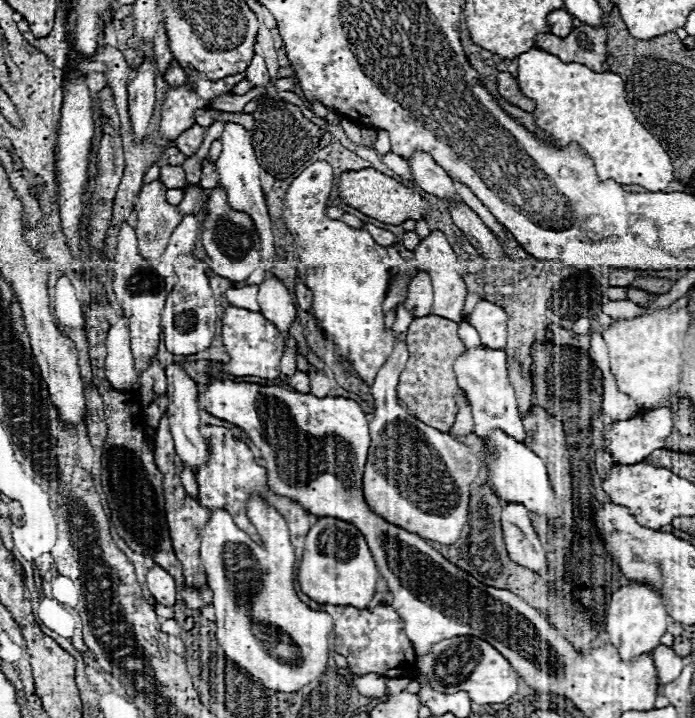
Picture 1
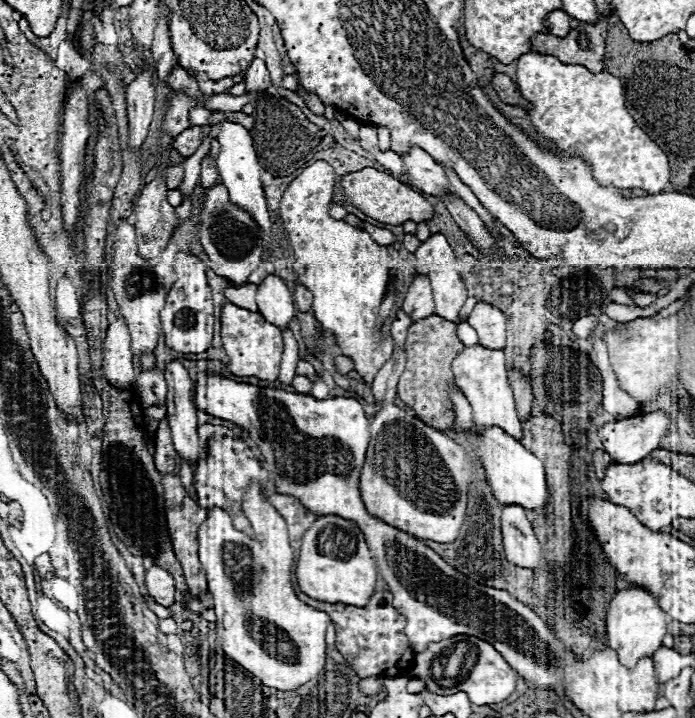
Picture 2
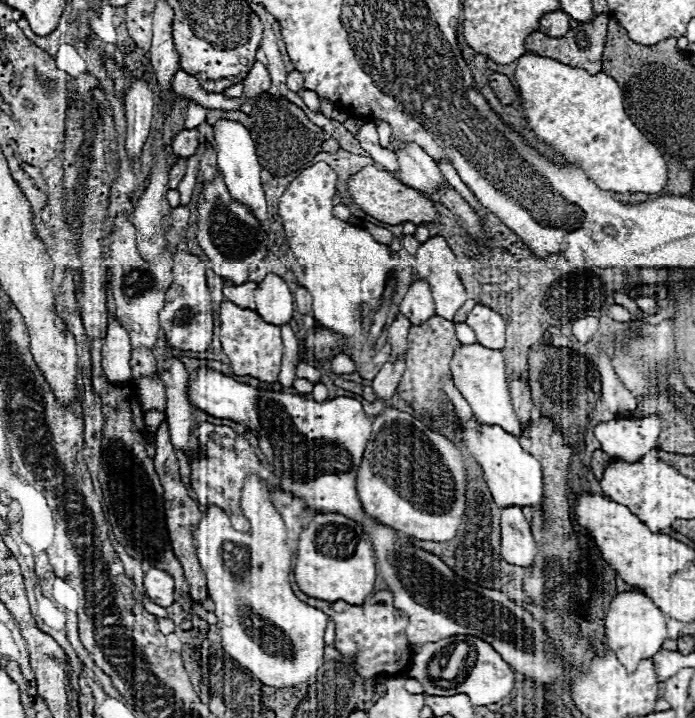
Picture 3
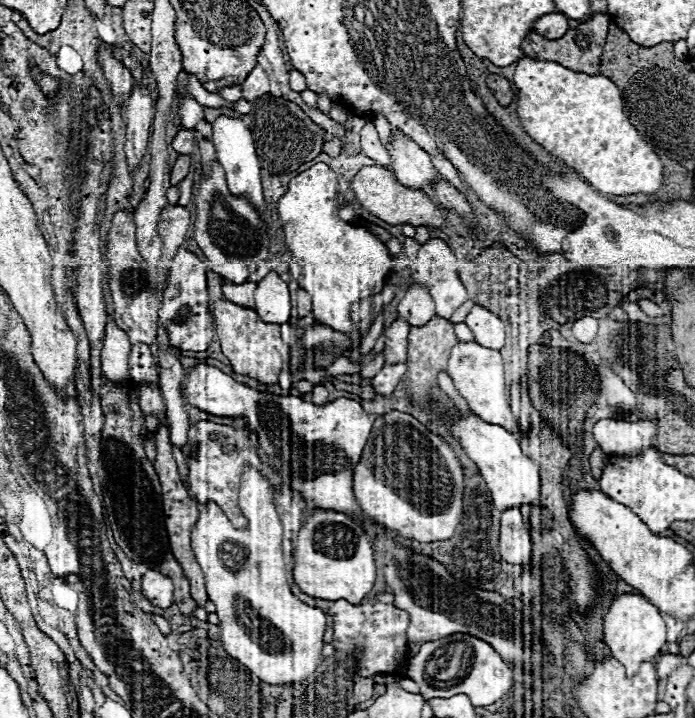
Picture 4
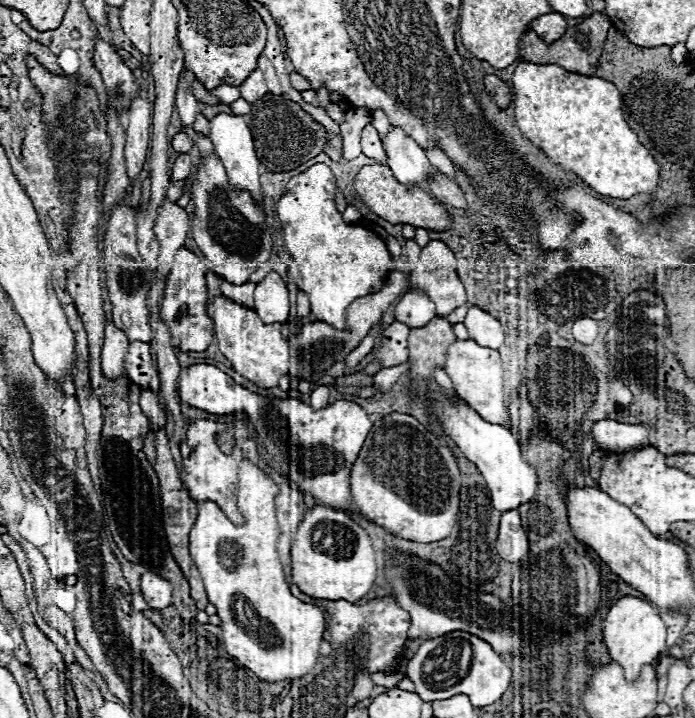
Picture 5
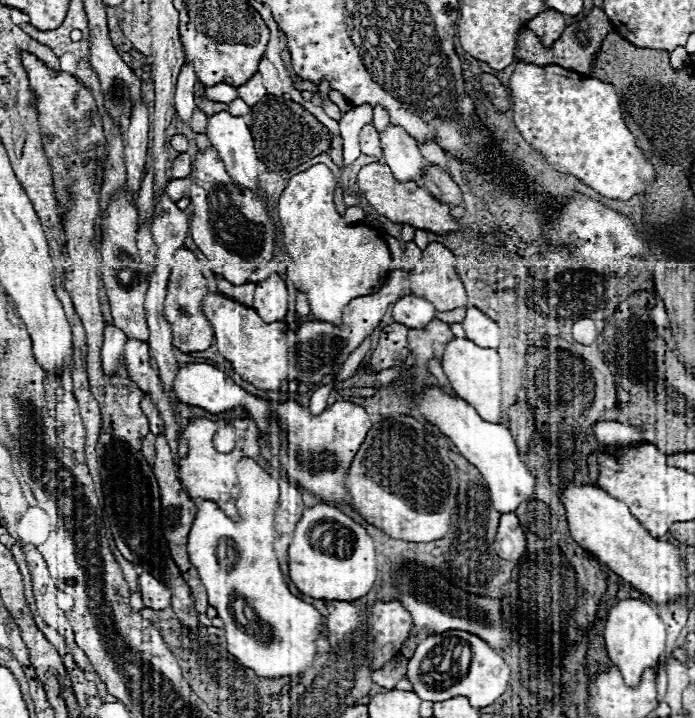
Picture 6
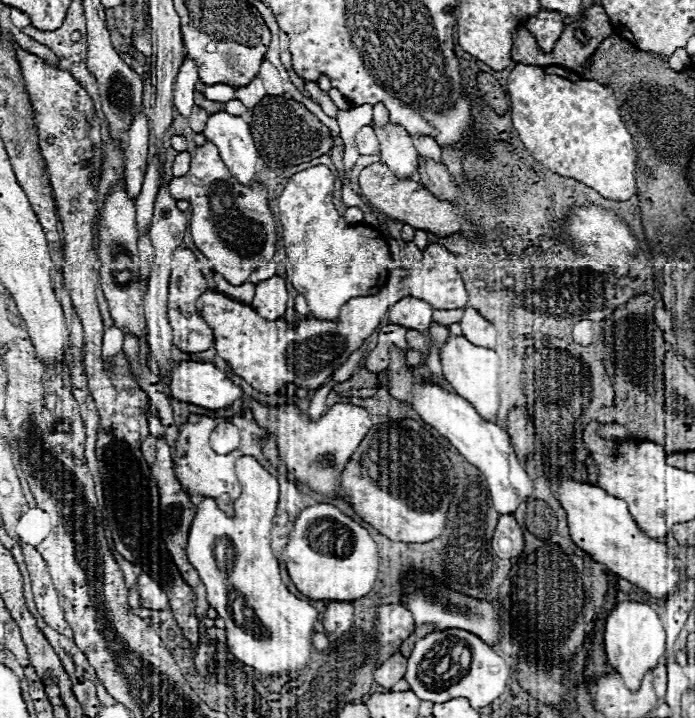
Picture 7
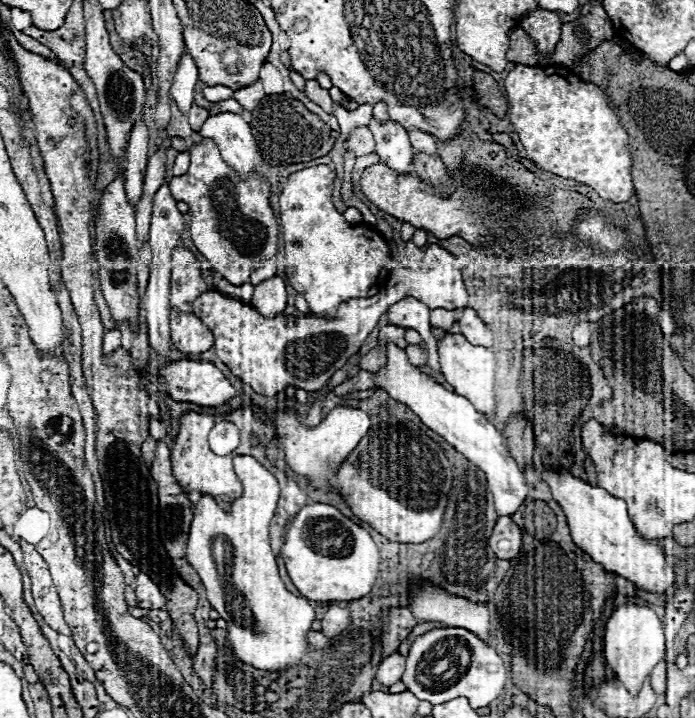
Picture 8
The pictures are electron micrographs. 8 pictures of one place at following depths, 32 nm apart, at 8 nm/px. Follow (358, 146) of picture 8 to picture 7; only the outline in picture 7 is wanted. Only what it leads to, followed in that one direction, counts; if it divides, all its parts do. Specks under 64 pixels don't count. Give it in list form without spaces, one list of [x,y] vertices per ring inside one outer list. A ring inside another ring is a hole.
[[[370,125],[364,126],[356,136],[356,146],[360,150],[360,154],[368,154],[368,156],[380,156],[378,150],[378,140],[376,134]]]

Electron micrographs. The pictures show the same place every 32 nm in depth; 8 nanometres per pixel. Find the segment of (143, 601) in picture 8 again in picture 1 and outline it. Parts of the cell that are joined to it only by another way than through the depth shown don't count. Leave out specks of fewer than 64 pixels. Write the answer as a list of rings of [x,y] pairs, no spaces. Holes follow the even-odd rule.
[[[160,566],[150,568],[148,572],[148,588],[158,604],[174,606],[176,602],[176,584],[174,578]]]

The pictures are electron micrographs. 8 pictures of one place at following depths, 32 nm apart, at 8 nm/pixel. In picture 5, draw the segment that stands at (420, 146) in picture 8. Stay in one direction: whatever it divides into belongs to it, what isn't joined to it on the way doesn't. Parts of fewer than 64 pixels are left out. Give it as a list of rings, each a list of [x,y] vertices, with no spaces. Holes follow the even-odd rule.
[[[432,148],[432,150],[426,150],[426,156],[428,156],[428,160],[430,160],[430,164],[436,168],[436,170],[440,170],[440,172],[444,172],[452,182],[456,182],[456,174],[454,174],[454,166],[452,166],[452,162],[450,162],[450,158],[442,152],[442,150],[438,150],[438,148]]]

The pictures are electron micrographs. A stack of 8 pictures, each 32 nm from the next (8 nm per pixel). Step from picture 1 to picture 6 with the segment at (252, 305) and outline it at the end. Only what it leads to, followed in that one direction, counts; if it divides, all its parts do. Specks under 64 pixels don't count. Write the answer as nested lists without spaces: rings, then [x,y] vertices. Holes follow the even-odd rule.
[[[216,276],[216,282],[218,282],[218,290],[222,296],[230,298],[230,300],[236,300],[244,306],[252,306],[252,298],[254,298],[254,282],[248,282],[248,284],[242,284],[242,286],[234,286],[234,284],[228,284],[222,276]]]

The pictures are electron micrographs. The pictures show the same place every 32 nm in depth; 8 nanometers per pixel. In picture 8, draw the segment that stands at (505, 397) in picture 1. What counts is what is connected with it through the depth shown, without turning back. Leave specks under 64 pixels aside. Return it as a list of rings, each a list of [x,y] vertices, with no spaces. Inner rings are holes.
[[[446,334],[446,338],[438,344],[440,354],[440,366],[446,382],[454,388],[456,394],[470,400],[478,412],[482,414],[494,414],[496,410],[496,356],[492,350],[484,346],[470,344],[462,334]]]

